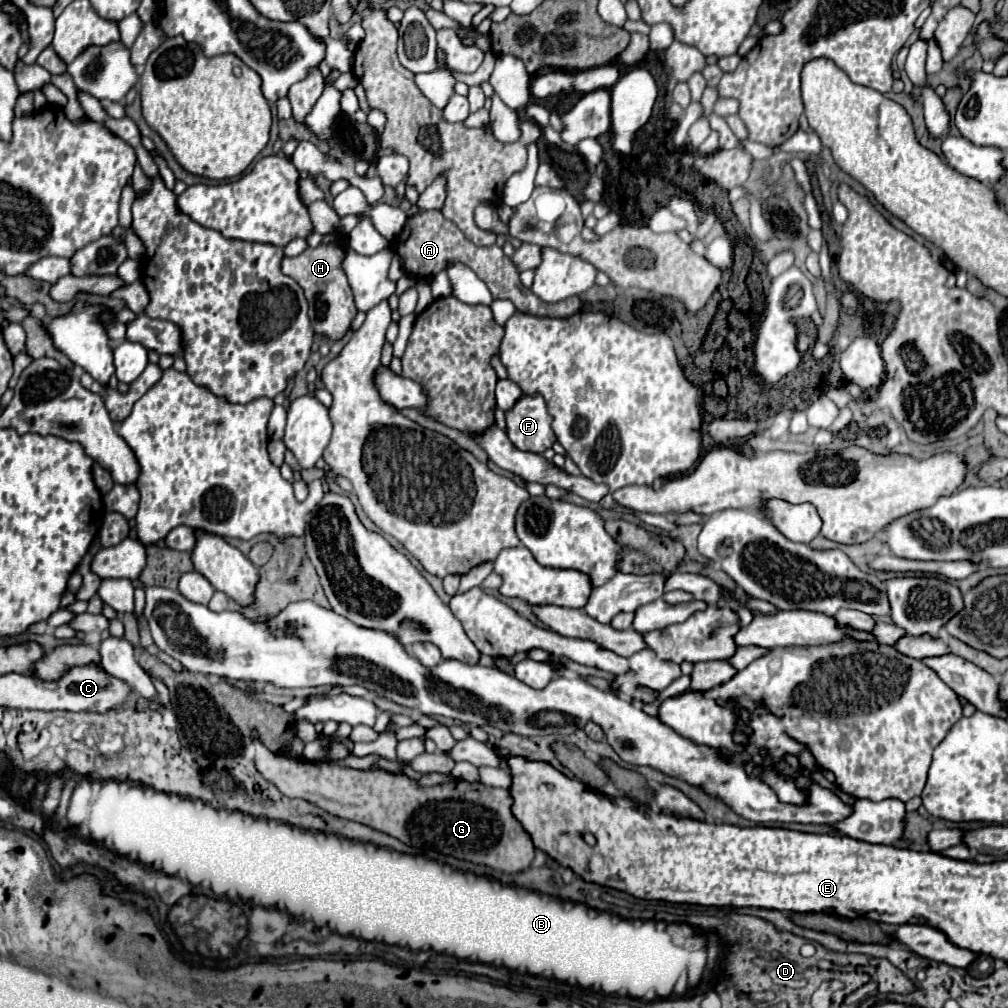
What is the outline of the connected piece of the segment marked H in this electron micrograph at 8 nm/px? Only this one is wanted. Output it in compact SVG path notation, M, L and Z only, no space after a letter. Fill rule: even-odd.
M334 240L330 244L320 244L318 248L306 248L296 258L282 258L282 272L290 278L296 278L300 288L304 290L304 296L308 300L308 316L312 322L314 332L328 336L330 340L340 340L356 316L354 306L354 294L348 286L346 274L342 270L344 262L344 242Z

